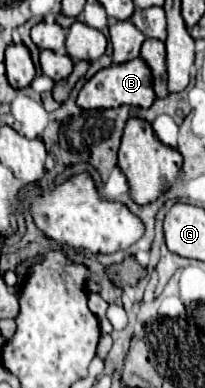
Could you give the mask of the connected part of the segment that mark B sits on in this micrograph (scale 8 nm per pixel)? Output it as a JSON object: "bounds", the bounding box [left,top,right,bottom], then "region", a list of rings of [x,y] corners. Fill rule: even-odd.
{"bounds":[78,57,156,109],"region":[[[136,57],[126,63],[110,65],[100,69],[92,79],[86,81],[78,95],[78,105],[82,109],[110,109],[110,107],[120,107],[120,105],[136,105],[136,107],[150,107],[156,99],[154,87],[152,87],[152,71],[146,65],[144,59]]]}

